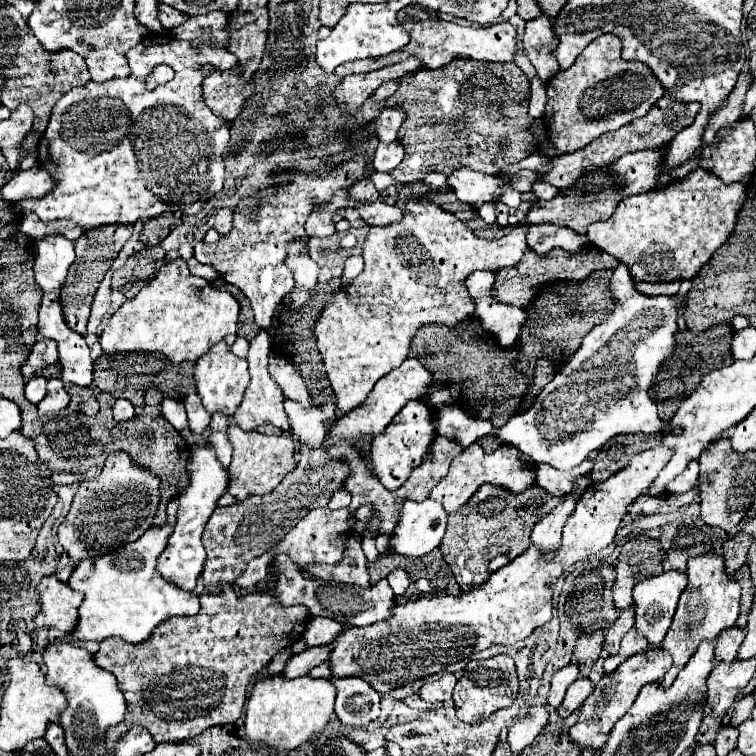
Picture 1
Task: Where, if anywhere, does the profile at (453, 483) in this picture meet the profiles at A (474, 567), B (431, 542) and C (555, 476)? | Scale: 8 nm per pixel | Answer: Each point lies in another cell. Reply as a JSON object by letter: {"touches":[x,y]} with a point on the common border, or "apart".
{"A":{"touches":[495,486]},"B":{"touches":[440,503]},"C":{"touches":[535,474]}}

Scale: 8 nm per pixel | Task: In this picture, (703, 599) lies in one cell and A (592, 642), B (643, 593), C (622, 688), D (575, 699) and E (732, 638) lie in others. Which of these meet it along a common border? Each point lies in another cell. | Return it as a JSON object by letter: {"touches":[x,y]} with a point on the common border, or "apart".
{"A":"apart","B":{"touches":[675,607]},"C":{"touches":[671,660]},"D":"apart","E":{"touches":[723,629]}}

